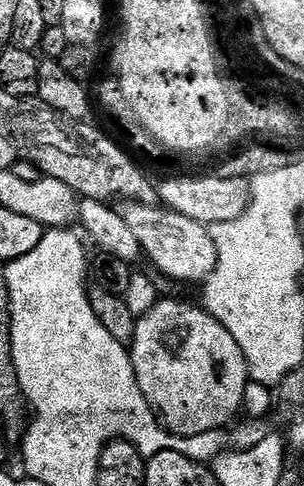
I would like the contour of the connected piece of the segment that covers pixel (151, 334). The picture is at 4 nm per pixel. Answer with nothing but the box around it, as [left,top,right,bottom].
[130,298,250,437]

